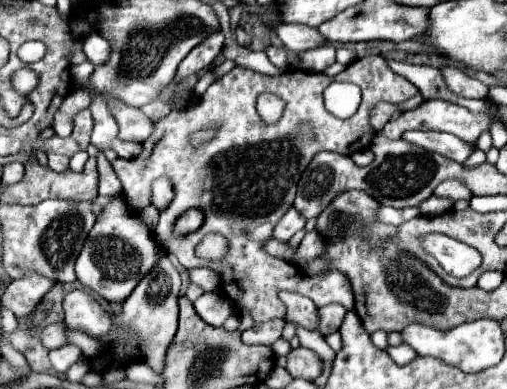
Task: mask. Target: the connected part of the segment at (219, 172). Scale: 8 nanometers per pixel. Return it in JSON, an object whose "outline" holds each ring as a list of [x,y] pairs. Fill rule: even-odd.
{"outline":[[[356,59],[340,75],[336,75],[336,79],[302,69],[290,69],[280,77],[270,77],[252,69],[234,67],[208,87],[196,109],[172,111],[160,119],[150,139],[144,141],[142,155],[136,159],[116,159],[112,167],[122,181],[126,201],[132,209],[140,211],[150,205],[152,181],[162,175],[172,179],[176,195],[174,203],[166,211],[160,211],[160,221],[156,225],[158,243],[168,253],[174,253],[186,269],[212,267],[212,271],[222,275],[222,291],[236,305],[240,315],[252,317],[254,325],[270,319],[284,319],[286,307],[282,307],[282,301],[278,299],[280,289],[306,295],[318,307],[340,303],[346,309],[352,309],[354,295],[344,273],[334,269],[314,277],[304,275],[304,271],[300,271],[294,263],[268,255],[264,251],[264,243],[272,237],[276,223],[294,203],[300,179],[298,165],[308,165],[320,151],[350,155],[352,145],[356,149],[358,143],[362,143],[360,147],[366,149],[376,133],[370,125],[370,111],[382,101],[402,103],[416,93],[418,89],[406,77],[396,75],[384,63],[384,59]],[[332,81],[350,81],[362,89],[362,105],[350,119],[338,119],[324,107],[322,91]],[[264,91],[276,93],[286,101],[284,115],[276,125],[266,125],[256,113],[256,97]],[[206,123],[220,123],[218,131],[214,139],[194,147],[190,143],[190,135],[204,129]],[[302,123],[312,127],[312,141],[304,141],[300,137]],[[190,207],[204,211],[206,217],[202,227],[188,235],[174,235],[176,219]],[[208,233],[222,233],[226,239],[230,239],[230,253],[224,261],[206,263],[194,255],[196,245]]]}

